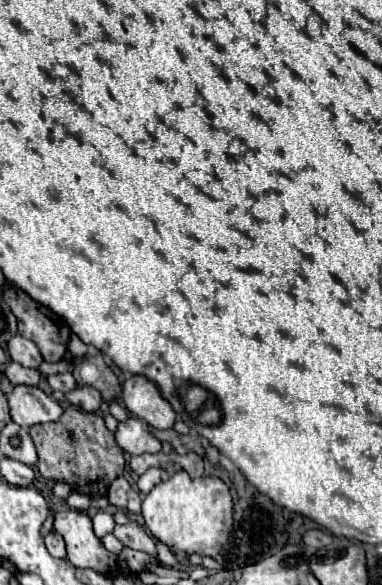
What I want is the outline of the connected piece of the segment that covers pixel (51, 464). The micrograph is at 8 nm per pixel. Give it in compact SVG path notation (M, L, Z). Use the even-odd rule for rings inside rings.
M68 405L62 417L52 423L30 427L30 437L38 451L38 471L52 481L70 481L74 491L84 495L106 493L112 479L124 473L124 451L114 441L104 425L104 419L94 413L82 413L82 409Z

